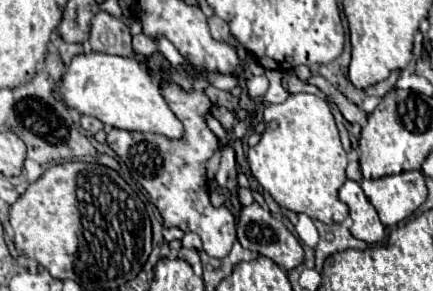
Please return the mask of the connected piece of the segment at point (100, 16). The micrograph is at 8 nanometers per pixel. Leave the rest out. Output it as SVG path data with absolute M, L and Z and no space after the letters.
M106 11L96 13L96 17L92 19L90 45L92 45L92 51L96 51L96 53L136 57L138 61L142 61L142 55L136 55L132 49L130 29L116 17L108 15Z

